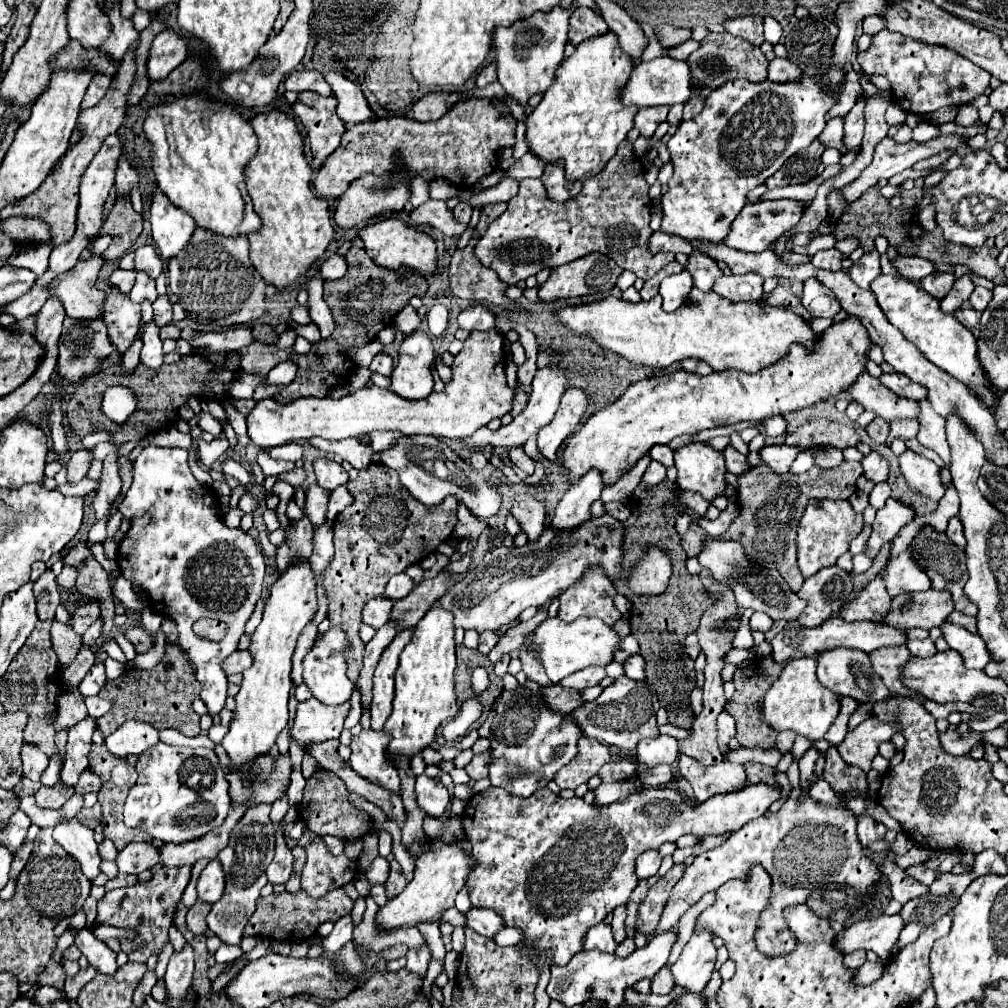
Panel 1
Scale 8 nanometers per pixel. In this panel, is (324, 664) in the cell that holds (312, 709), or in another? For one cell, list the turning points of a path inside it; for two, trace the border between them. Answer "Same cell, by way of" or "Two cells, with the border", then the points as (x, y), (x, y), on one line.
Two cells, with the border (313, 696), (316, 699), (319, 699), (322, 703), (328, 705), (337, 705), (340, 703), (345, 703), (346, 701), (350, 700)

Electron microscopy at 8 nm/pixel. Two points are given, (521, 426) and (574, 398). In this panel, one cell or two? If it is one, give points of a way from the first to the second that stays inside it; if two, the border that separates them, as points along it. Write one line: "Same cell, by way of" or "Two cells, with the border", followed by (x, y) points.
Two cells, with the border (538, 436), (541, 428), (544, 428), (553, 419), (564, 393), (570, 386)

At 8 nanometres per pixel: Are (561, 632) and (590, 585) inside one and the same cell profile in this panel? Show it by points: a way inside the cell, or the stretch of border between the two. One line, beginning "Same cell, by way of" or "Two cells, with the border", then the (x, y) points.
Two cells, with the border (558, 616), (564, 623), (572, 623), (572, 621), (576, 621), (579, 618), (598, 618), (606, 625), (613, 627)

